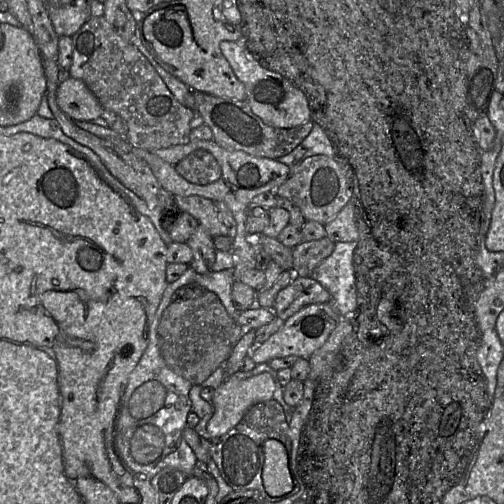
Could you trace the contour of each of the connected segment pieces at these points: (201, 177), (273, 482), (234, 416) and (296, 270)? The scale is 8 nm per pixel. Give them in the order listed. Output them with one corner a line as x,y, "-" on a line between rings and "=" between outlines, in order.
202,149
190,153
174,167
181,177
196,185
212,184
222,174
217,159
210,152
=
267,439
263,443
263,453
262,483
265,491
271,497
291,493
294,486
284,444
276,439
=
263,372
244,379
226,379
214,391
213,416
207,424
211,438
218,438
236,426
256,403
273,398
275,381
=
325,237
321,240
302,242
292,249
292,272
296,277
311,278
315,268
329,257
335,248
335,243

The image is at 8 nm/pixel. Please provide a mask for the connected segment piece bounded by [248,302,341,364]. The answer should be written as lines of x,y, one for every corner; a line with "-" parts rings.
330,302
308,305
286,319
276,333
264,343
256,345
248,355
252,357
256,364
269,363
272,359
287,356
308,359
325,344
336,329
340,317

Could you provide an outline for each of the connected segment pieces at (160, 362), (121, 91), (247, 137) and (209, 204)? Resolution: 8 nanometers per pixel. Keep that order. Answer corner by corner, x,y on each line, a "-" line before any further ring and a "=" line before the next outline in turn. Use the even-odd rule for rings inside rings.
189,266
179,279
168,283
164,290
149,329
147,348
129,376
123,400
117,411
117,419
114,421
115,450
124,466
140,480
151,481
159,471
166,467
175,468
187,476
193,475
193,469
198,460
182,435
187,427
187,417
191,411
189,392
192,384
166,365
159,349
157,329
163,312
171,303
171,297
177,289
186,284
197,283
207,291
217,294
228,314
237,320
239,311
232,302
233,282
234,268
199,274
=
104,16
90,17
71,38
71,77
82,80
105,110
117,113
127,122
125,138
134,148
153,151
190,142
190,124
196,111
176,99
148,59
131,42
124,41
=
194,92
196,101
196,111
203,119
203,123
210,127
213,132
213,140
220,146
236,151
243,151
250,155
268,159
277,159
291,153
309,135
314,122
309,121
295,128
276,128
264,123
251,110
247,101
238,101
230,98
216,97
203,92
=
174,195
175,207
178,212
186,212
204,226
212,238
228,236
228,230
219,217
215,203
200,196

